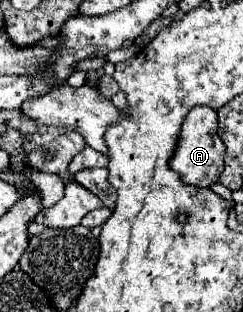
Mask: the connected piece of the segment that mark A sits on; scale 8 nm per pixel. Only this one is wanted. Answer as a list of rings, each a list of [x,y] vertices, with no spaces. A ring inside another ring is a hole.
[[[206,106],[192,108],[190,114],[184,118],[176,150],[174,150],[172,158],[170,158],[170,168],[174,172],[178,172],[182,182],[188,184],[188,186],[208,188],[222,174],[222,168],[224,168],[224,144],[222,144],[222,140],[218,140],[218,134],[216,134],[216,128],[218,128],[216,118],[218,118],[216,110],[206,108]]]

